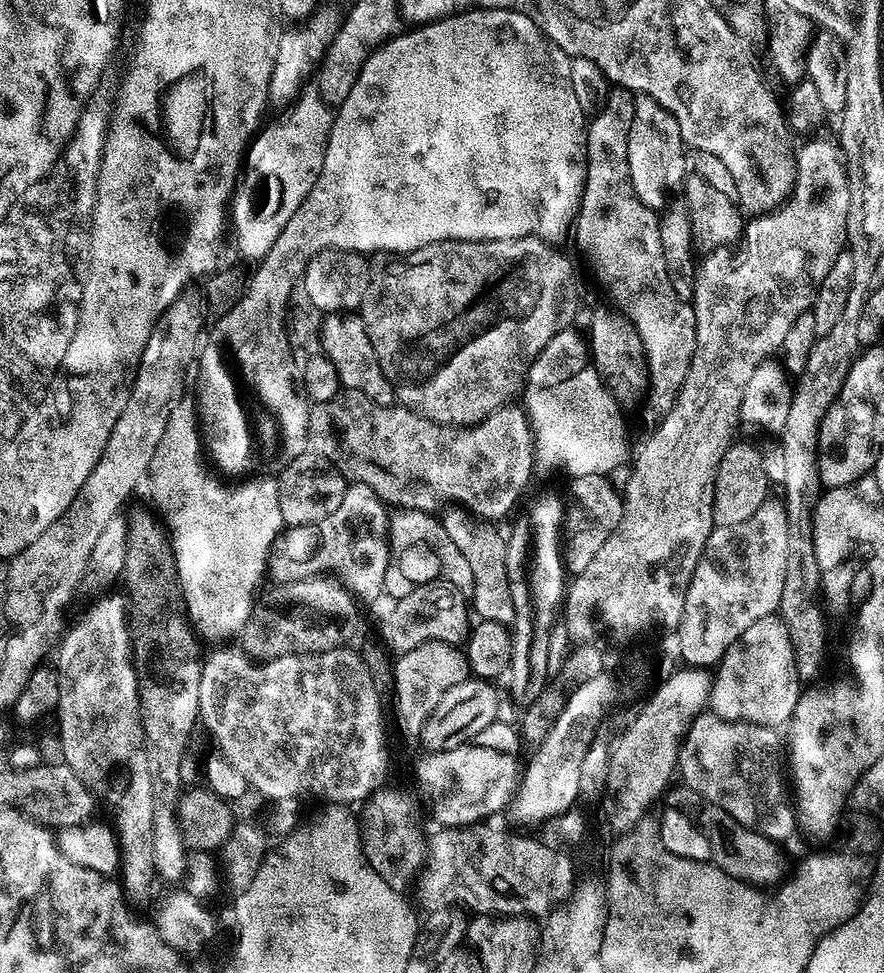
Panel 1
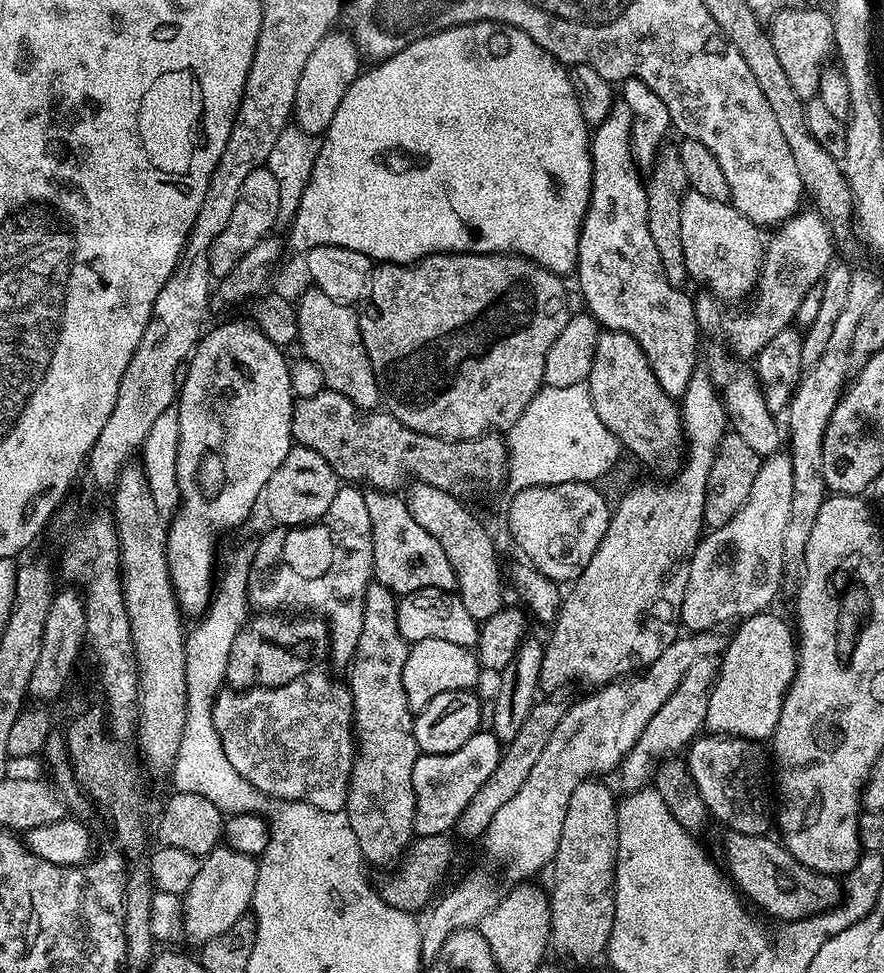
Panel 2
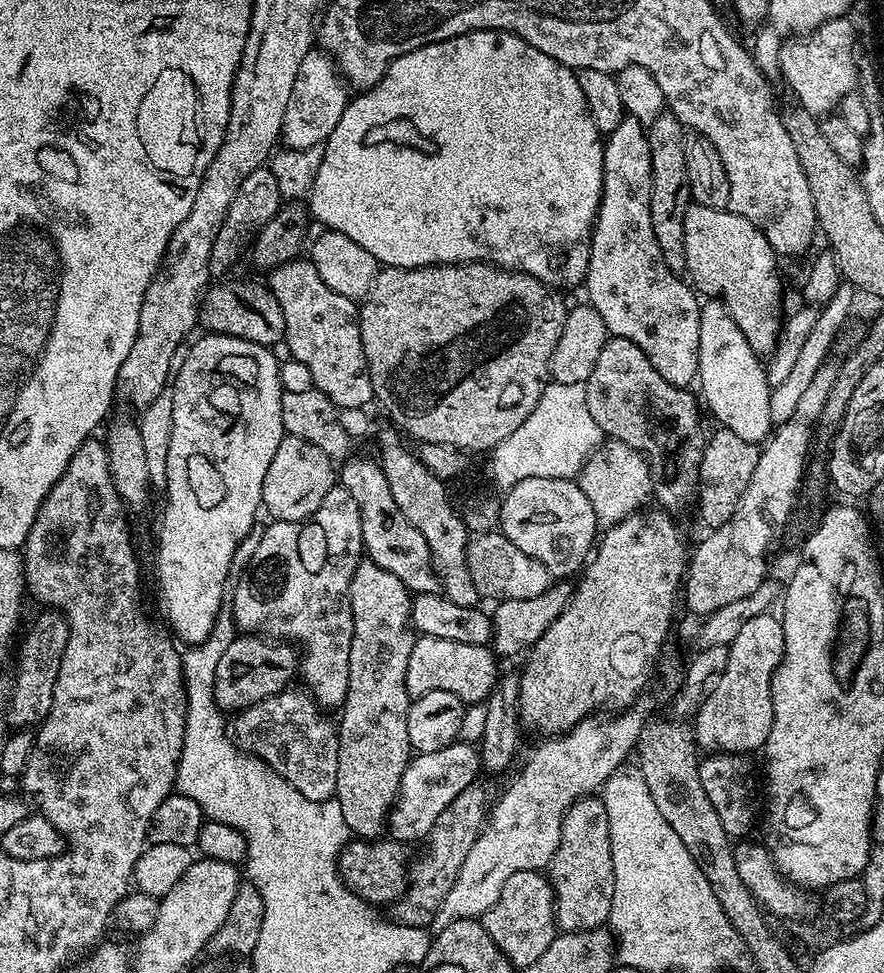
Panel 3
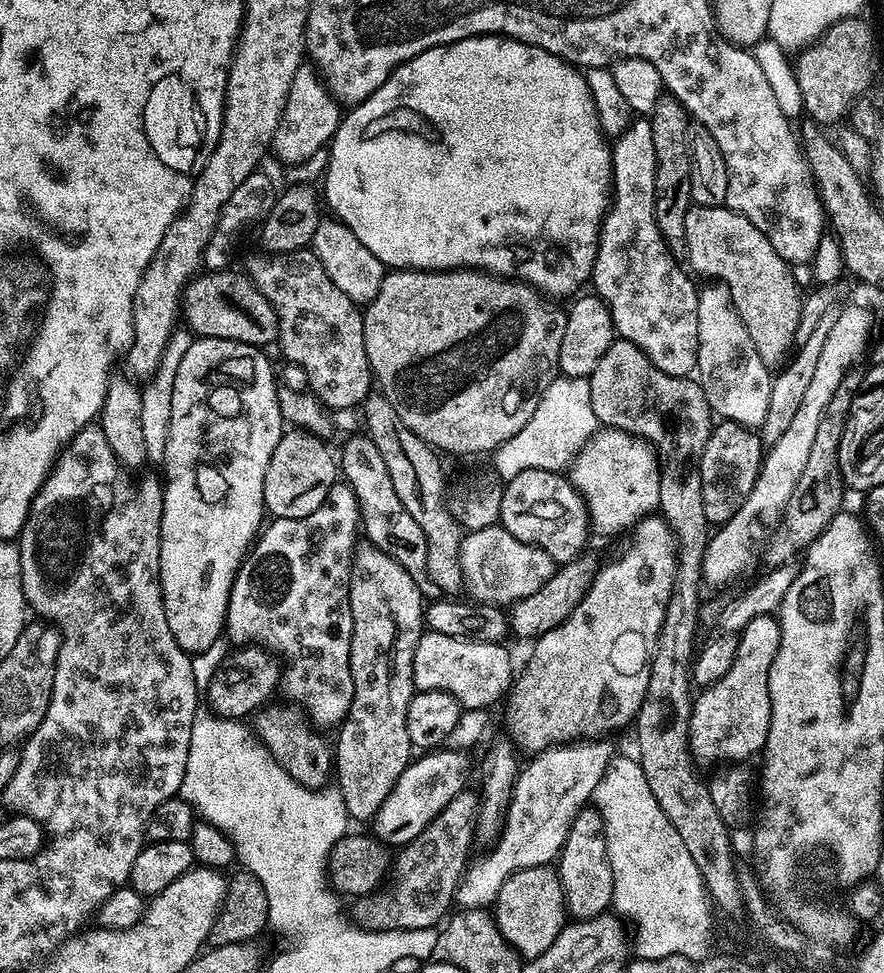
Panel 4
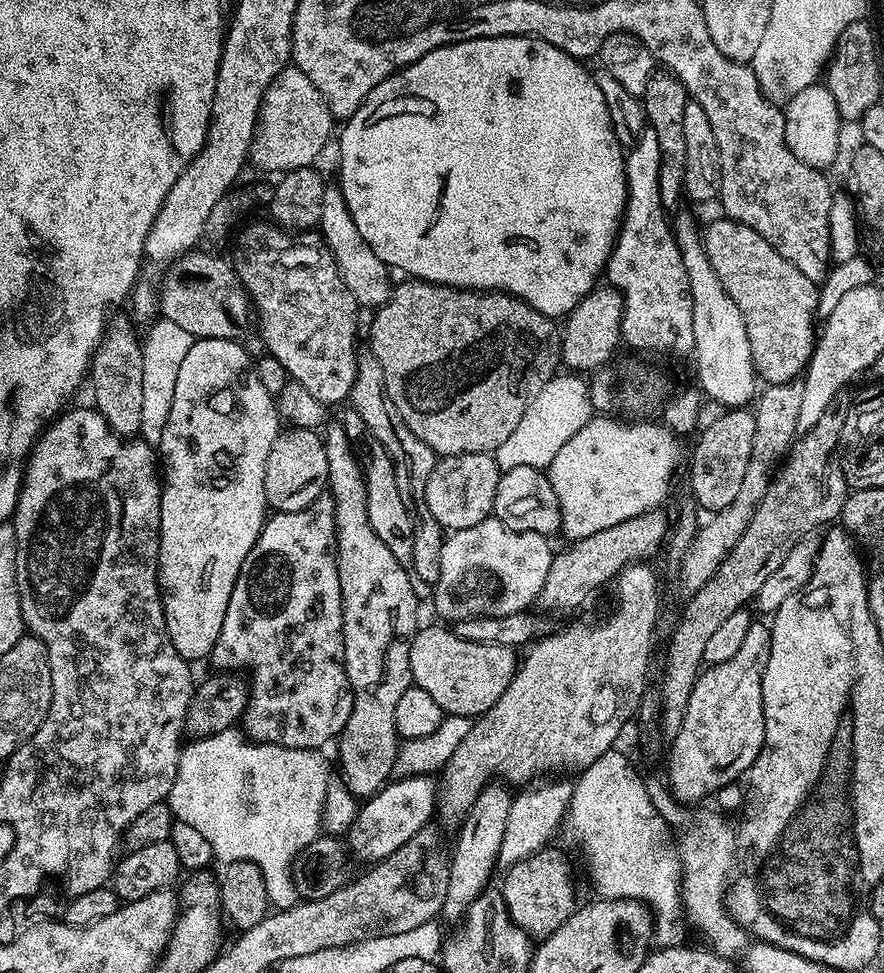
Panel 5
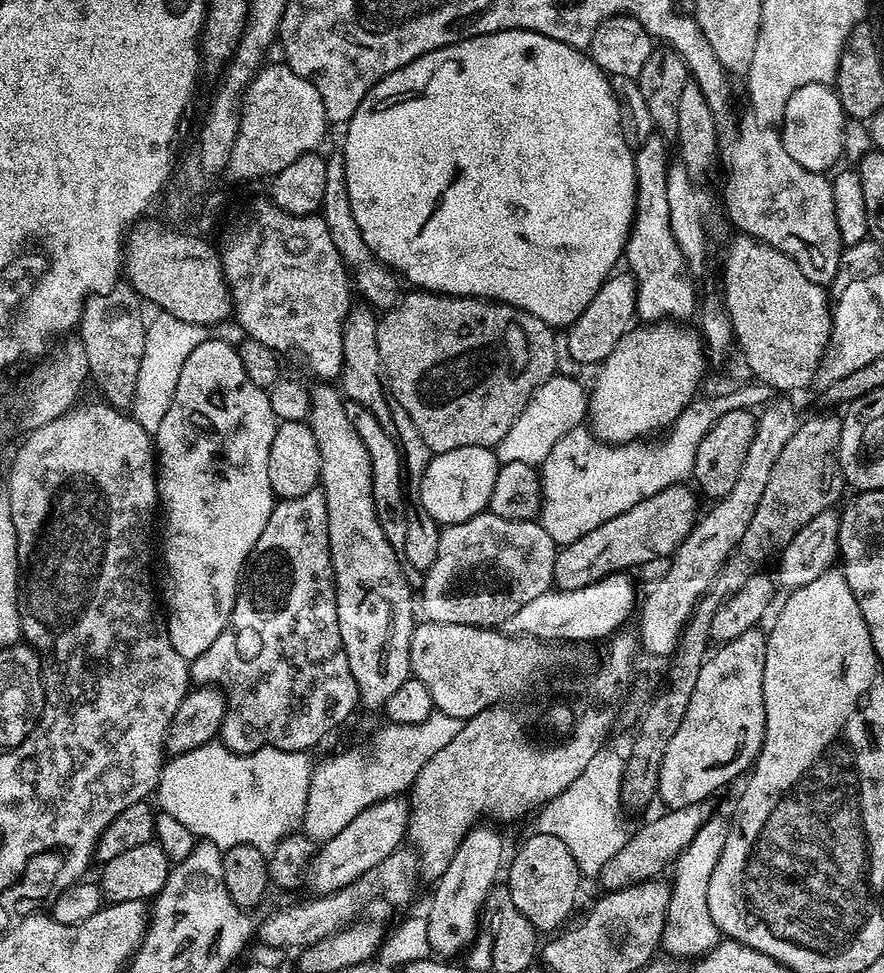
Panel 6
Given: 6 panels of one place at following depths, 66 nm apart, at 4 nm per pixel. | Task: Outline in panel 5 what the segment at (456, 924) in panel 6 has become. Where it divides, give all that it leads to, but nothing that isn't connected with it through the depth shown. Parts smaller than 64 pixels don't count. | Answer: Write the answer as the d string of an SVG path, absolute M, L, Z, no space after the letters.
M498 780L489 781L479 792L474 806L461 821L460 832L449 859L450 878L441 911L444 918L459 921L467 913L469 905L487 889L492 870L495 870L499 863L512 797L505 783Z

